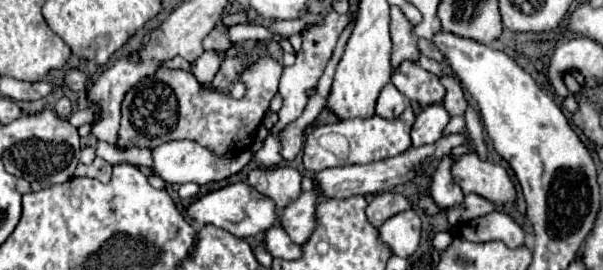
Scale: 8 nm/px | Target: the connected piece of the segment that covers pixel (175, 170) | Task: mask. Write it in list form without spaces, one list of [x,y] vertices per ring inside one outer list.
[[[169,141],[163,143],[159,147],[155,147],[153,151],[153,165],[151,171],[155,175],[159,175],[161,179],[165,179],[167,183],[213,183],[213,181],[221,181],[227,179],[235,173],[239,173],[253,157],[251,151],[241,151],[241,153],[227,153],[225,157],[217,157],[215,153],[209,153],[209,149],[197,145],[195,141]]]

